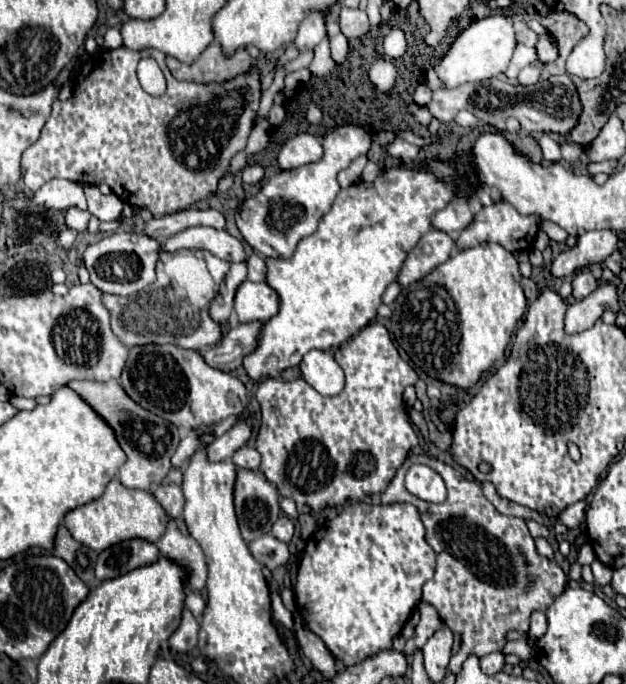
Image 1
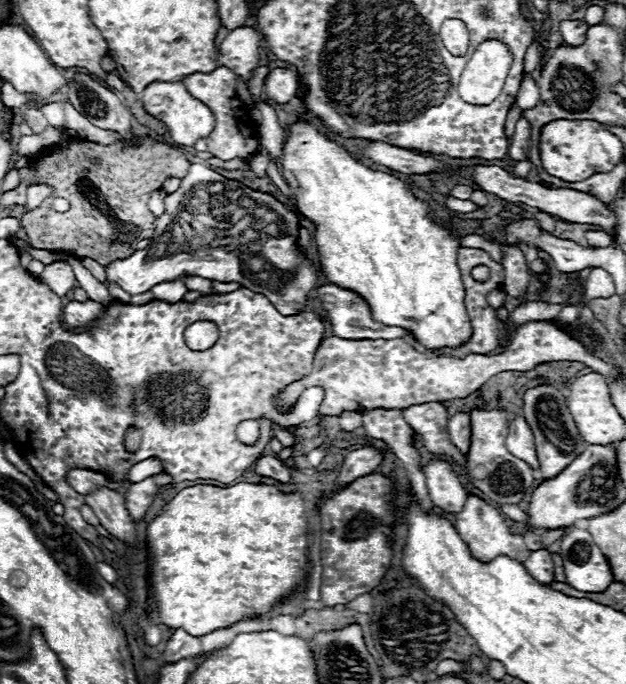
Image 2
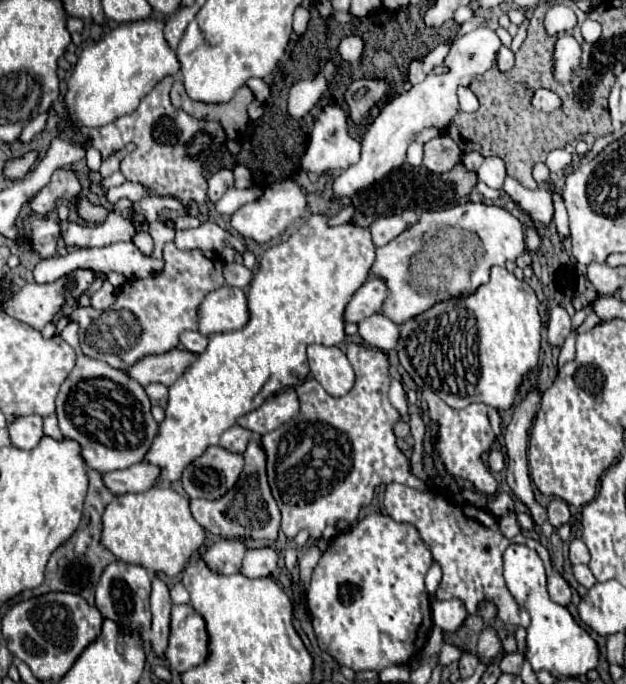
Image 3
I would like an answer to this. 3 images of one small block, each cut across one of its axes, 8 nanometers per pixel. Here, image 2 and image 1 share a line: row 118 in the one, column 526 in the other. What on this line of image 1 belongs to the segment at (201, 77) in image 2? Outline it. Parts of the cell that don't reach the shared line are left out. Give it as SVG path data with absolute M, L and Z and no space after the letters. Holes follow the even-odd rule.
M498 202L494 206L484 206L476 212L474 220L456 238L456 248L466 250L466 248L474 248L474 246L484 244L484 242L496 242L510 252L528 252L528 250L532 250L530 246L534 244L538 230L540 230L538 216L522 216L516 212L516 208L512 204Z

